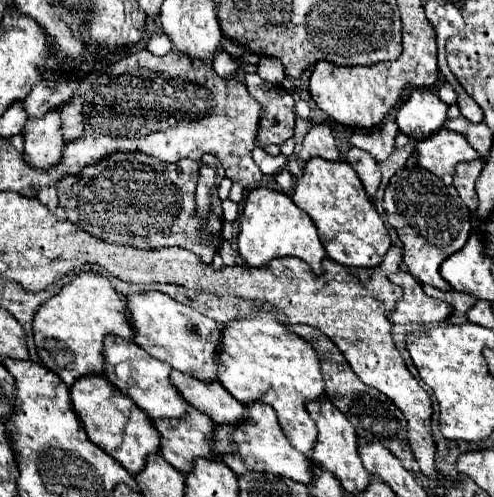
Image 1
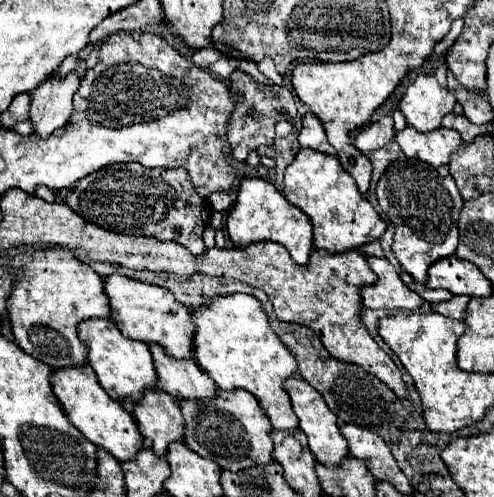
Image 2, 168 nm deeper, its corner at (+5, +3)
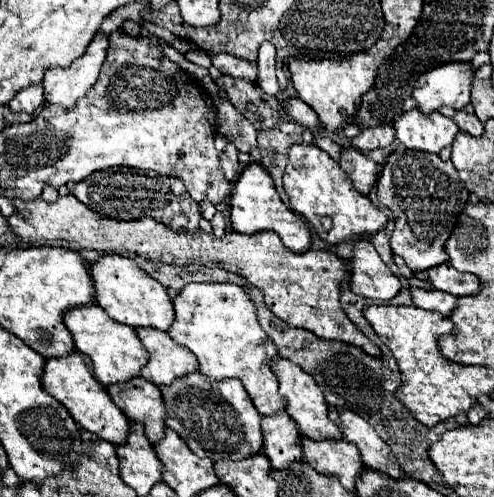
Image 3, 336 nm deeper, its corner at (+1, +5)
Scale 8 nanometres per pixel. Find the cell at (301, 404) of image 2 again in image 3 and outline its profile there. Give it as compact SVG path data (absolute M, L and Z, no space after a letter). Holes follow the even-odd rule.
M278 358L274 362L270 362L274 374L278 376L280 382L280 394L286 398L286 412L294 418L294 422L298 424L298 430L302 436L310 438L310 440L326 440L326 438L342 438L342 432L338 430L338 426L328 418L328 404L324 400L322 390L318 388L318 384L314 382L314 378L310 374L306 374L300 366L294 366L290 360L286 358Z

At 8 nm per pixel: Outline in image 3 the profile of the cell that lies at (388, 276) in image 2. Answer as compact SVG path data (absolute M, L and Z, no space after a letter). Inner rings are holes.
M360 240L354 246L350 278L352 292L370 300L388 302L402 290L398 276L390 272L390 268L382 262L376 248L368 240Z

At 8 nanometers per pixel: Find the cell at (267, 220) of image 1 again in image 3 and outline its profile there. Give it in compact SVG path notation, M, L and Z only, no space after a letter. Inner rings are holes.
M250 164L240 174L230 196L230 222L232 222L232 228L240 234L258 234L264 230L274 230L284 242L284 246L290 248L294 254L306 252L312 244L312 234L308 224L302 220L300 214L284 206L284 202L280 200L274 188L270 174L260 164Z

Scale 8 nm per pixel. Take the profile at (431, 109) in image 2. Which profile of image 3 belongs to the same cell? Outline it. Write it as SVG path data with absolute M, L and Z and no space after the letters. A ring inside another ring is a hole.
M444 64L442 68L432 68L418 76L412 98L418 102L418 110L426 116L442 106L462 110L470 102L470 84L470 64Z

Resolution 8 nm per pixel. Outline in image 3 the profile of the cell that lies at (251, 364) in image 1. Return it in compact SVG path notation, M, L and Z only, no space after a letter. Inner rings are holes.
M228 282L186 284L184 290L174 296L174 310L176 320L168 334L176 344L186 346L198 358L202 374L212 380L240 378L262 416L284 412L286 400L278 394L278 378L270 368L270 360L278 358L278 348L258 324L254 302L242 286Z

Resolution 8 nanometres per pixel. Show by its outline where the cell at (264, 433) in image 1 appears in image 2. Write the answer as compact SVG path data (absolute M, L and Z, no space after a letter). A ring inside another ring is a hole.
M216 390L216 396L210 400L180 400L178 402L180 412L184 416L186 428L184 428L184 444L194 450L196 454L200 454L202 458L210 458L214 462L220 464L220 468L224 470L244 470L250 466L258 466L258 464L266 464L266 462L274 462L272 460L272 426L270 420L266 418L266 414L262 414L262 408L258 406L258 400L252 398L252 394L248 390Z

